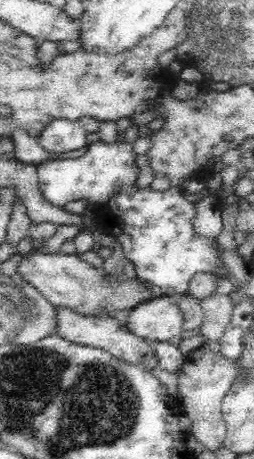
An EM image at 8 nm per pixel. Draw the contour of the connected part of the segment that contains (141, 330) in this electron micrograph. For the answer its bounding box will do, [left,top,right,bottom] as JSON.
[126,293,185,343]

